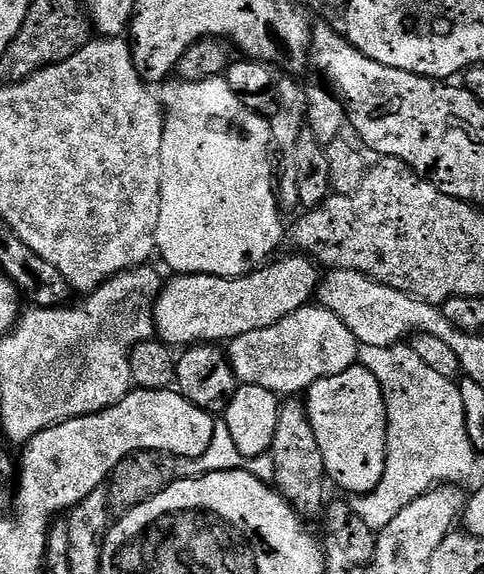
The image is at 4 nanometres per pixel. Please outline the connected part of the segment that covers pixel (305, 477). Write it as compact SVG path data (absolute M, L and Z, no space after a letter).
M291 398L279 409L276 434L273 436L269 459L275 467L274 487L280 496L296 510L304 508L307 512L318 513L321 508L319 499L323 496L325 473L317 440L311 430L311 423L307 418L307 409L298 399Z

